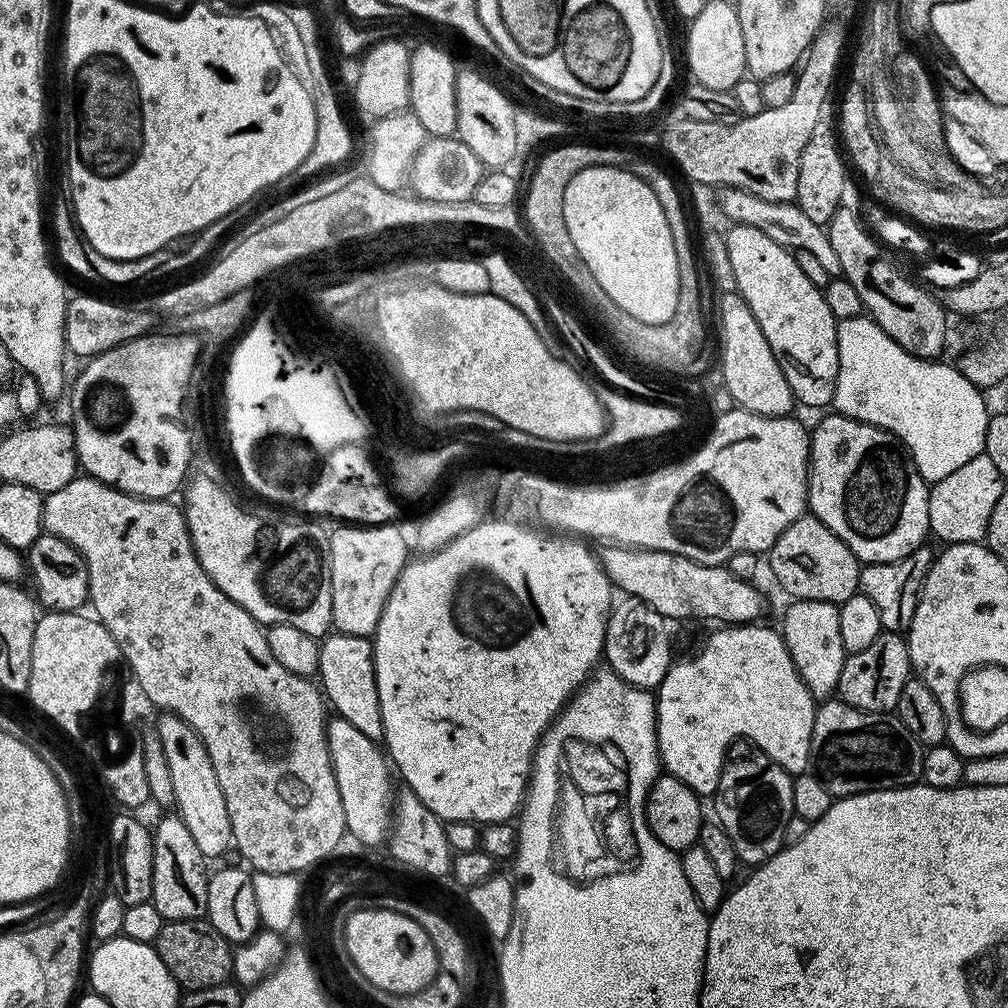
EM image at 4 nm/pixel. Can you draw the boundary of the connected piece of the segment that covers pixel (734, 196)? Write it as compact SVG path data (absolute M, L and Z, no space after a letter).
M730 187L719 189L718 201L726 218L732 224L754 226L754 230L762 230L766 238L774 238L774 242L778 242L783 248L796 252L807 250L818 257L818 262L822 262L822 267L828 271L829 277L836 278L841 275L842 265L838 262L838 253L834 251L834 246L830 246L825 225L813 222L807 214L802 214L802 210L795 202L766 201L745 189Z

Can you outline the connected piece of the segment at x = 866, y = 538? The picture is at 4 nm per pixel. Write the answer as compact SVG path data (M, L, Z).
M831 414L832 416L824 416L813 427L810 432L808 441L808 502L807 511L811 515L817 516L823 524L830 526L830 530L834 530L834 534L838 534L838 538L842 538L842 542L846 542L846 546L850 546L850 550L856 555L856 559L864 564L885 564L886 562L898 562L902 558L910 555L914 549L921 547L925 543L924 535L929 535L928 526L928 490L929 485L920 476L920 472L914 466L911 456L908 454L907 448L900 443L900 440L886 430L882 430L878 426L870 426L861 420L855 420L849 416L841 416L839 414Z

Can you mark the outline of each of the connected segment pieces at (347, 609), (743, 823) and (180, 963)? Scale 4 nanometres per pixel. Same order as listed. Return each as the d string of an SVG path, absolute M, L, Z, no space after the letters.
M380 524L376 528L367 526L336 526L331 529L328 537L328 549L330 550L330 590L332 591L332 628L336 632L345 632L346 634L354 634L355 636L371 637L375 633L378 622L384 613L386 602L390 598L390 594L396 588L398 578L402 574L404 565L409 563L410 555L408 556L408 544L410 548L410 540L404 537L404 532L400 526L396 524Z
M737 742L724 757L724 769L716 787L715 819L734 842L737 861L741 865L759 866L785 847L786 822L793 816L793 773L787 772L774 758L751 742Z
M207 918L167 921L162 930L158 930L154 947L158 958L162 958L166 970L170 970L184 992L203 990L206 986L222 986L233 979L233 945L222 934L218 934L218 930L214 930Z

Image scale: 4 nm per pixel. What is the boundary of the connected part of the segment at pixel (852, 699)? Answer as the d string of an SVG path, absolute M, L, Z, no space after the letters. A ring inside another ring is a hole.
M881 632L878 638L866 650L858 650L845 655L840 681L836 687L839 699L851 708L867 712L895 713L898 698L902 695L902 686L913 675L908 641L895 632Z

